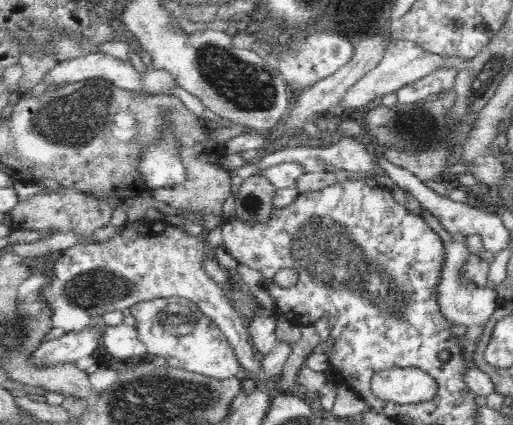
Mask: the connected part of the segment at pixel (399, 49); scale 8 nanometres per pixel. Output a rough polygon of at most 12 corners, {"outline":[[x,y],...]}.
{"outline":[[390,42],[380,63],[339,104],[360,113],[382,95],[470,59]]}

